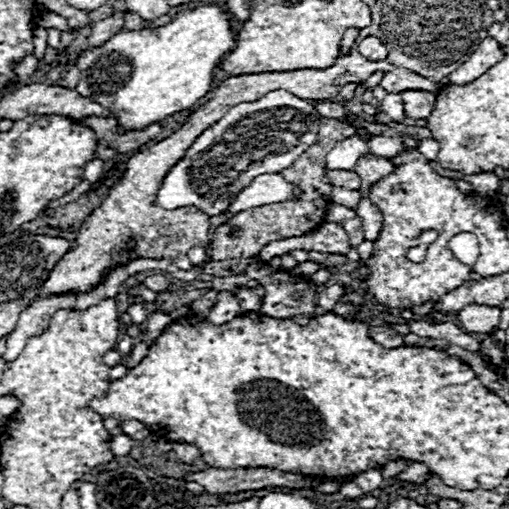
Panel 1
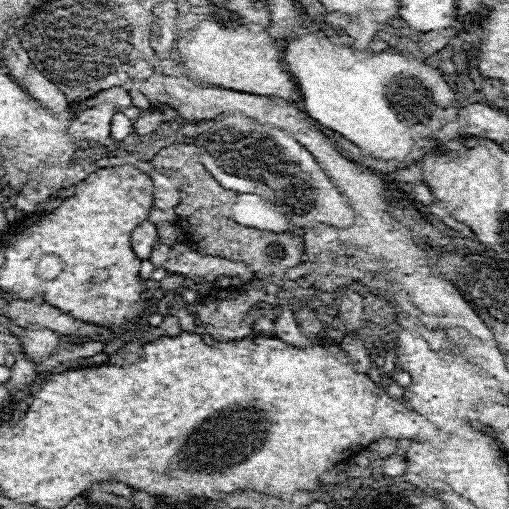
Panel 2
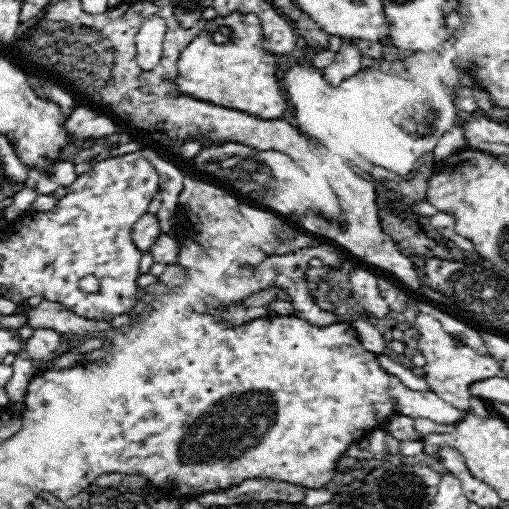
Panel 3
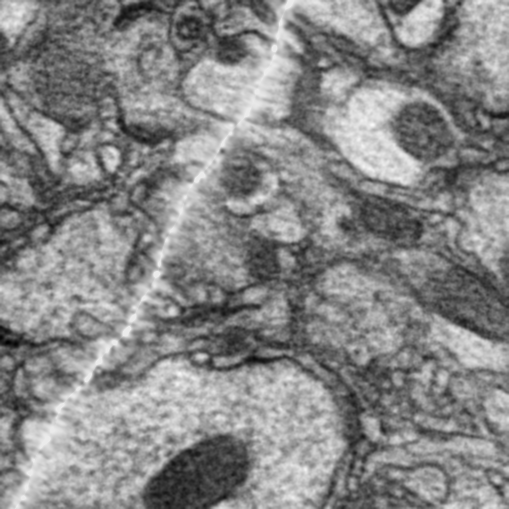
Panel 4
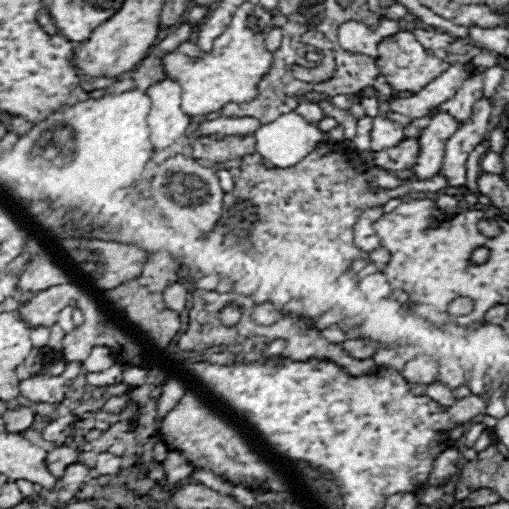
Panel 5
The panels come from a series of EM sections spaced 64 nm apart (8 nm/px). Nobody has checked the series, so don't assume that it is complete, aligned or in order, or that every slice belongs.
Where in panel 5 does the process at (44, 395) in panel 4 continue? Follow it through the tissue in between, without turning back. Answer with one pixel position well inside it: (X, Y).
(420, 371)

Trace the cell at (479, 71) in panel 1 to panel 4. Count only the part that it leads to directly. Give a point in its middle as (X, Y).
(47, 131)

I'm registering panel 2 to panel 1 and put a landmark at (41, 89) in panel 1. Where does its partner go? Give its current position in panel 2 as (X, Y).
(472, 109)

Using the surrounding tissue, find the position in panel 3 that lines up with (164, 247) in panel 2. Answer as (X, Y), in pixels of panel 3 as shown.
(166, 238)

